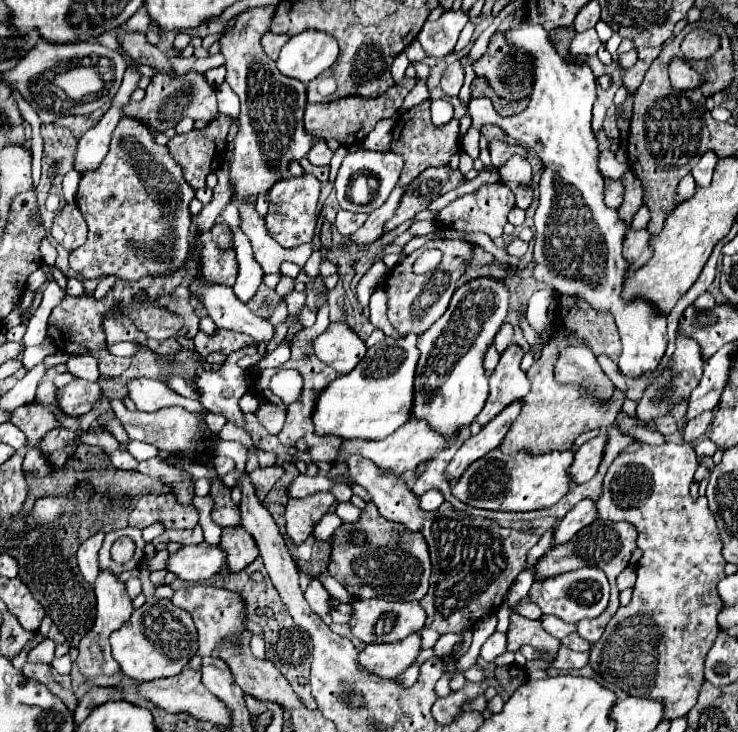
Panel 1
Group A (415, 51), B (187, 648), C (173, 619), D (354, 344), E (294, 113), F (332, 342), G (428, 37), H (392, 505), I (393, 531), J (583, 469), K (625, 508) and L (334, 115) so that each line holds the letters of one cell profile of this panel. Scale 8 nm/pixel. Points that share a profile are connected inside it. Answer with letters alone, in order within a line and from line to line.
A
B C
D F
E
G
H
I
J
K
L

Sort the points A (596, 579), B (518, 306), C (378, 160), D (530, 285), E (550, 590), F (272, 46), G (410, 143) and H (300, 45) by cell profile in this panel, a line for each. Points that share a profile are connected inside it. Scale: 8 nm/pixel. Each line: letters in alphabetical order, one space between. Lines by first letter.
A E
B D
C
F
G
H

